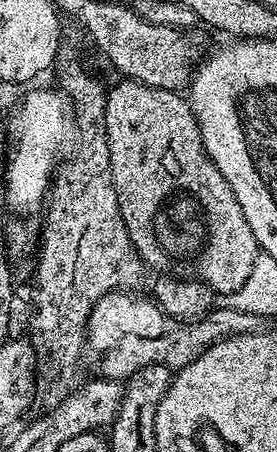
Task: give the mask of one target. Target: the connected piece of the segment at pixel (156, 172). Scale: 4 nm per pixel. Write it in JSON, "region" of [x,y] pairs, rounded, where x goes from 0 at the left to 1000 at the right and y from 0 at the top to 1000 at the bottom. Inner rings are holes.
{"region":[[[444,170],[426,179],[383,204],[390,338],[404,347],[404,409],[419,409],[433,480],[448,480],[491,560],[538,597],[545,591],[574,600],[574,611],[747,626],[791,655],[866,639],[910,604],[939,549],[866,445],[852,445],[852,427],[838,427],[736,330],[682,226],[639,201],[542,195]]]}

